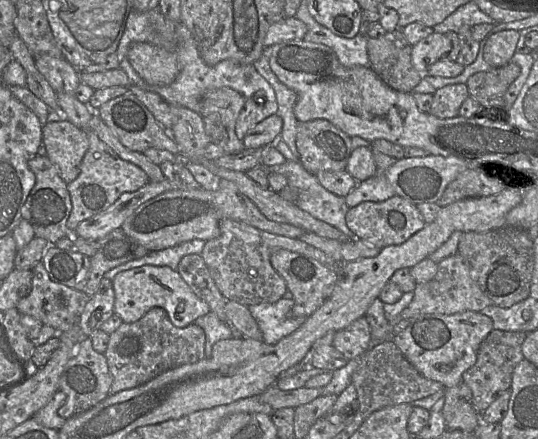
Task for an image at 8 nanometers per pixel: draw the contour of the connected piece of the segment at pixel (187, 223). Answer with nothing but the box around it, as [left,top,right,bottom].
[122,179,305,251]

